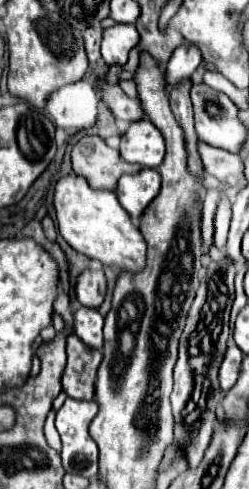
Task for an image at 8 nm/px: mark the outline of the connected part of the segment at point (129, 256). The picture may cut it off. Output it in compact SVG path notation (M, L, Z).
M67 175L57 181L53 203L57 211L59 233L75 251L119 271L127 273L143 271L147 251L145 239L131 221L131 217L127 215L127 211L121 207L113 191L95 191L83 177Z

